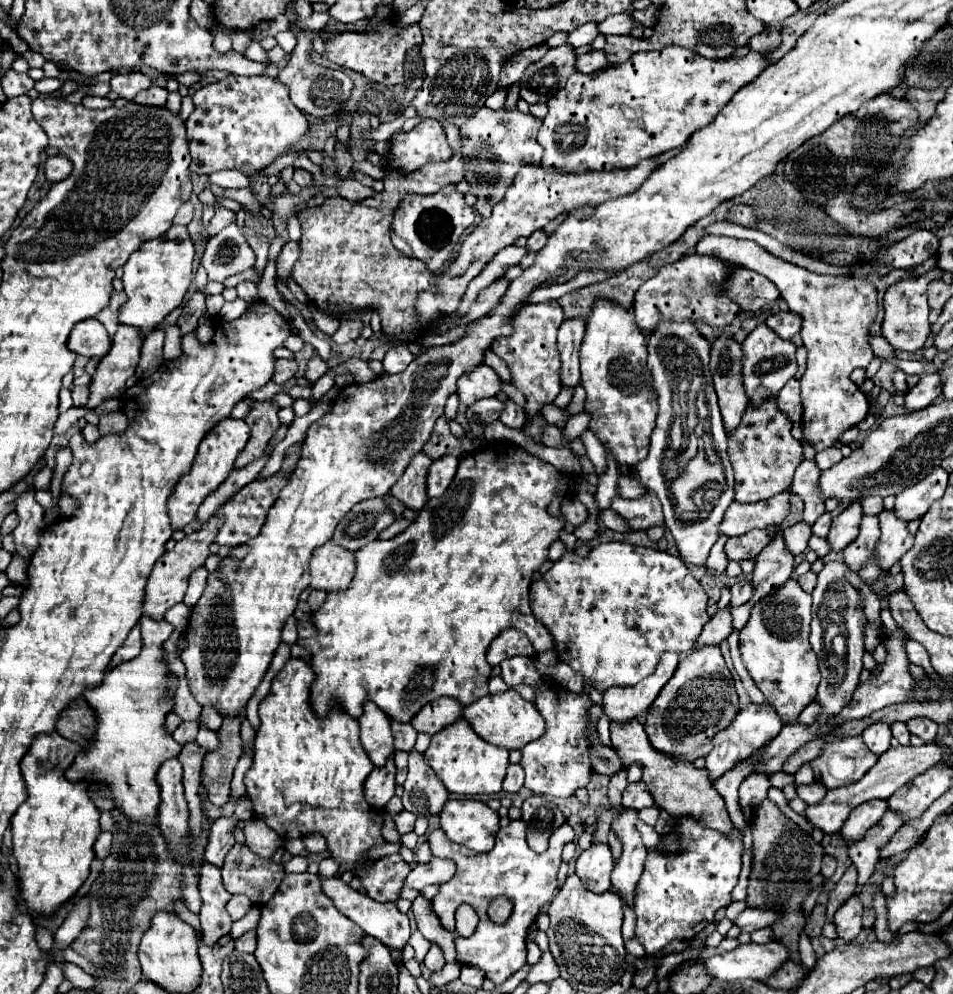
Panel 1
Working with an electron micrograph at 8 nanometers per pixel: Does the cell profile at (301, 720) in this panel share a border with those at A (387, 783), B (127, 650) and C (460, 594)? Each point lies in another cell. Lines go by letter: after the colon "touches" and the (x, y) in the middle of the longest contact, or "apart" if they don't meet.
A: touches (364, 793)
B: apart
C: touches (329, 710)

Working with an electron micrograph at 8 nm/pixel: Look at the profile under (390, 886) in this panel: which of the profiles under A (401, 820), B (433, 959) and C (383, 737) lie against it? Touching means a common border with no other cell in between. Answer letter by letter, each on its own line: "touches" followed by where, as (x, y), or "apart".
A: apart
B: apart
C: apart

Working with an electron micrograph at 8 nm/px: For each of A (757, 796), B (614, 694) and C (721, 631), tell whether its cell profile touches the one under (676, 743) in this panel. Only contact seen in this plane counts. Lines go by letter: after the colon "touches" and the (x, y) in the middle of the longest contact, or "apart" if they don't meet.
A: apart
B: touches (664, 685)
C: touches (705, 646)

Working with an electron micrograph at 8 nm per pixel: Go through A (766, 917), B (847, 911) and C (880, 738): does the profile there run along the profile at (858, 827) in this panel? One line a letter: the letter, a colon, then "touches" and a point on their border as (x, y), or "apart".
A: apart
B: apart
C: apart

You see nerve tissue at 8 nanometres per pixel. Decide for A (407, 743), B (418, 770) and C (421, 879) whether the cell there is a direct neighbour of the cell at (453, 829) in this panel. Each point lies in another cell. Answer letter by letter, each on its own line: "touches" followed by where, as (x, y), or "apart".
A: apart
B: touches (443, 806)
C: apart

